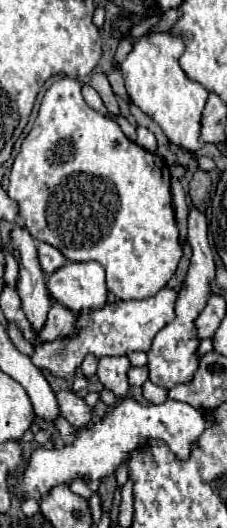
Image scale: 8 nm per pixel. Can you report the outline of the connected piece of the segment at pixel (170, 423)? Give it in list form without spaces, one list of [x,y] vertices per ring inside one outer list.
[[[124,399],[102,421],[92,423],[86,429],[80,429],[76,433],[76,441],[70,447],[62,449],[38,447],[32,453],[28,467],[24,469],[22,479],[18,481],[16,493],[40,499],[54,485],[70,483],[76,477],[88,477],[100,481],[106,475],[112,475],[118,469],[120,461],[126,459],[148,437],[164,439],[170,445],[172,453],[176,453],[180,459],[188,459],[192,443],[206,427],[208,421],[204,419],[204,415],[198,409],[190,407],[188,403],[166,399],[162,405],[140,405],[134,399]]]

